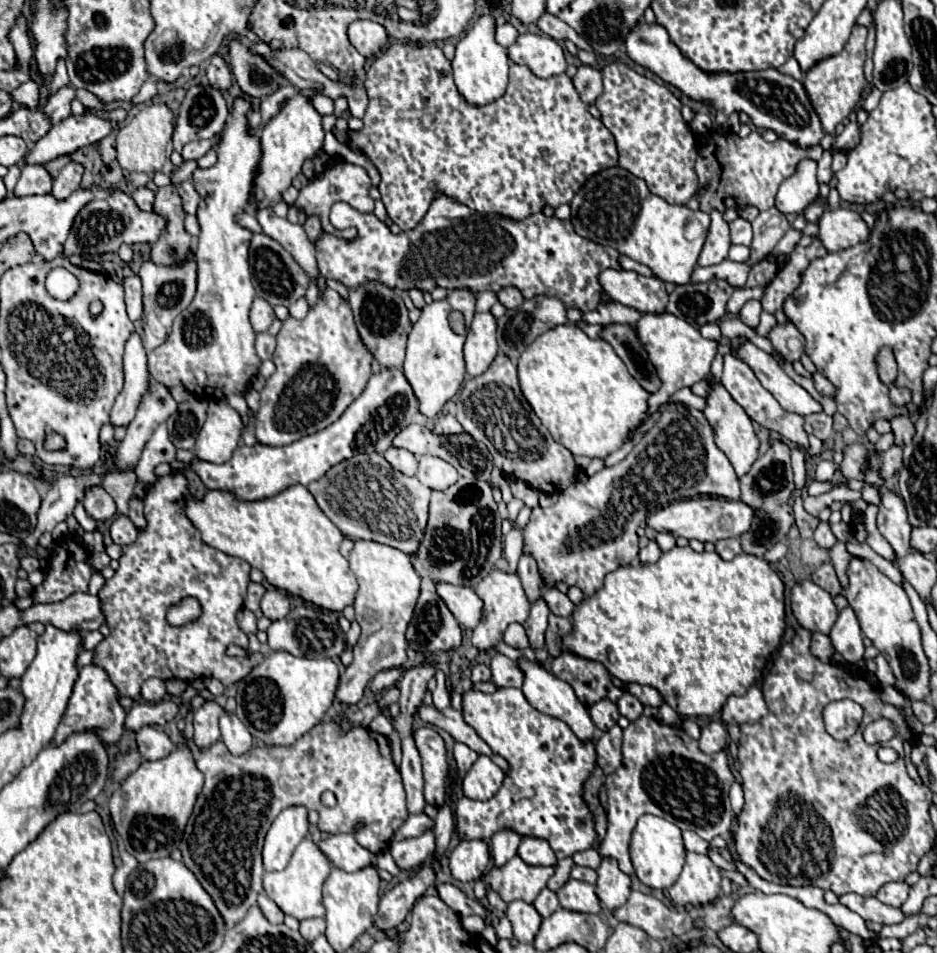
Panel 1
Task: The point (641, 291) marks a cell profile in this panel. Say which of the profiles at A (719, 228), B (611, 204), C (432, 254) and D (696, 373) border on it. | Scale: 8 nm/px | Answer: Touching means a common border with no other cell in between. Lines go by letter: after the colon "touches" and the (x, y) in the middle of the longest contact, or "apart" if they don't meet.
A: apart
B: touches (659, 278)
C: touches (601, 284)
D: touches (654, 313)

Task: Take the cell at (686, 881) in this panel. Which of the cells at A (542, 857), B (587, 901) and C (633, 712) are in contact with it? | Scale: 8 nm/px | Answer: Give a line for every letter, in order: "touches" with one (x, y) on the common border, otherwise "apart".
A: apart
B: apart
C: apart

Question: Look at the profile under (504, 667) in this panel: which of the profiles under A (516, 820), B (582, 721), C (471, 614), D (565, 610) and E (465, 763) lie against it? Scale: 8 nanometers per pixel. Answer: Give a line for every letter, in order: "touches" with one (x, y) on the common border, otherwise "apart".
A: touches (509, 687)
B: touches (522, 672)
C: apart
D: apart
E: apart

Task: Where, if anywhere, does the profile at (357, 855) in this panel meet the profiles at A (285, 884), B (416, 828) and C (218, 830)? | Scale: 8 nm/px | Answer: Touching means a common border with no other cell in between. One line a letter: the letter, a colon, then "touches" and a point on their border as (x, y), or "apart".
A: touches (324, 855)
B: apart
C: touches (356, 841)

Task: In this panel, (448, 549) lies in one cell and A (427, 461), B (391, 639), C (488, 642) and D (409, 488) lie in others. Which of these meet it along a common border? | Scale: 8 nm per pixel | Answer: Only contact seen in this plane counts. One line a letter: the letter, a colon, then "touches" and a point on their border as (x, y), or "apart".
A: touches (446, 488)
B: touches (414, 568)
C: touches (485, 577)
D: touches (425, 525)

